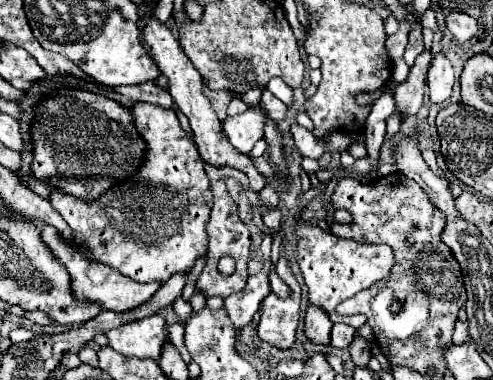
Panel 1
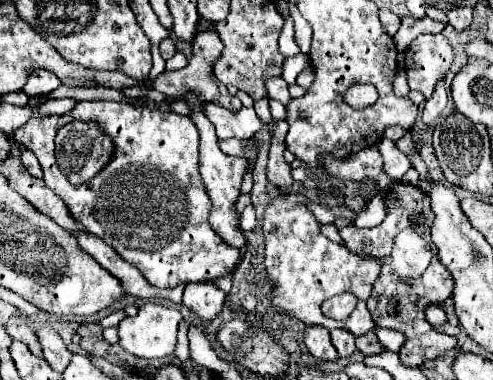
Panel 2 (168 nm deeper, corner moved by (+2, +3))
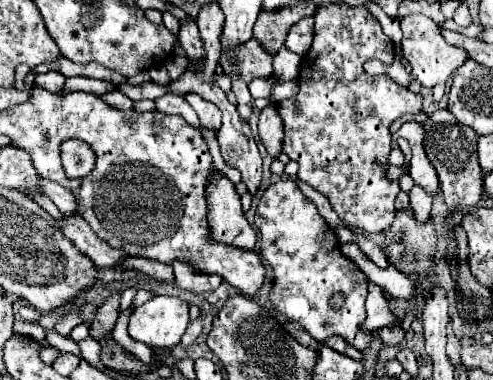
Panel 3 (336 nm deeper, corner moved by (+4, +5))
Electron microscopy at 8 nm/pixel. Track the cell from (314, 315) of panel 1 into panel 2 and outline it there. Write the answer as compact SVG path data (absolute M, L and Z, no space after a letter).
M306 327L304 343L318 361L338 361L340 359L330 341L330 333L324 327Z

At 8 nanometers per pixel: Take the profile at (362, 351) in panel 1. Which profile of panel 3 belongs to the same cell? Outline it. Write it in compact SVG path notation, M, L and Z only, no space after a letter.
M392 325L392 327L384 327L378 331L380 339L382 339L382 345L386 347L396 347L402 339L404 339L404 331L400 325Z

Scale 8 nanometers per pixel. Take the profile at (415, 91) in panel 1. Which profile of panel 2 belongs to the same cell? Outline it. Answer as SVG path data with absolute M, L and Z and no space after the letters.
M418 35L406 49L406 73L410 89L432 97L436 83L446 77L454 61L454 49L448 39L440 35Z

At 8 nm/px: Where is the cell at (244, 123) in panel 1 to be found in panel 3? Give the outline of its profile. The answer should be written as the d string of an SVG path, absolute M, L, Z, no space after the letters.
M188 93L184 99L186 99L186 101L192 105L192 109L198 113L200 123L202 123L206 129L212 129L212 131L218 131L218 129L220 129L220 125L222 125L222 113L220 113L220 109L218 109L214 103L202 99L202 97L196 95L196 93Z

